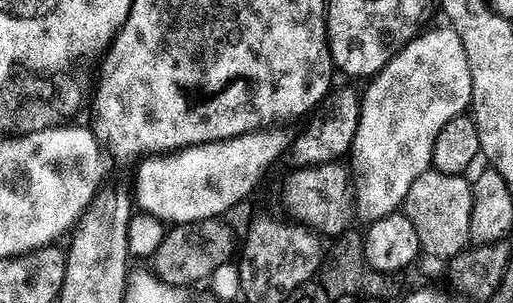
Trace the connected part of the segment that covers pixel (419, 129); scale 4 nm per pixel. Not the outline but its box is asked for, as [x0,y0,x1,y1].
[352,30,473,222]

